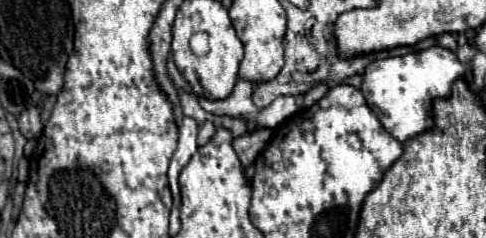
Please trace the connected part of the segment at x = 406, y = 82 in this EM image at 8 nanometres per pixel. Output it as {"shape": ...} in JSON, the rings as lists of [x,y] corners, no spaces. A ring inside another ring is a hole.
{"shape":[[[429,47],[419,53],[409,53],[403,57],[387,57],[373,61],[363,75],[361,91],[381,121],[381,125],[397,139],[407,141],[435,127],[433,123],[433,101],[451,95],[451,85],[455,79],[465,77],[465,67],[459,63],[457,55],[445,47]]]}

